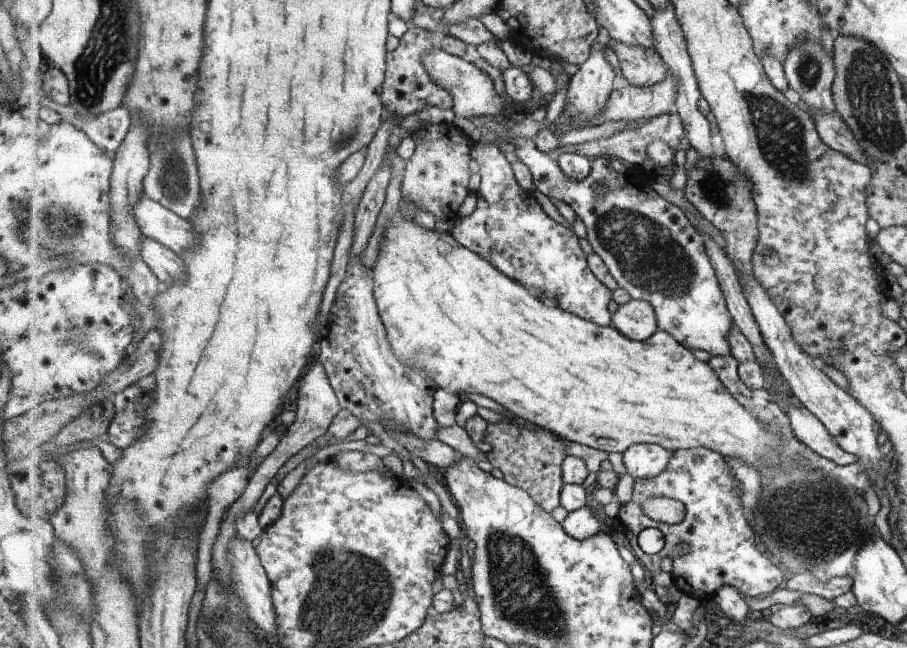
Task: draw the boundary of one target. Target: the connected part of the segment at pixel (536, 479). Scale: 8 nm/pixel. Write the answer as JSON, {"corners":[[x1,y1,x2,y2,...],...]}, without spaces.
{"corners":[[508,416,498,423,487,424,484,441,492,447,491,452,486,453,487,460,502,471,507,482,526,490,549,513,562,506,561,497,565,486,563,466,565,458,568,457,567,441,556,436,552,430]]}

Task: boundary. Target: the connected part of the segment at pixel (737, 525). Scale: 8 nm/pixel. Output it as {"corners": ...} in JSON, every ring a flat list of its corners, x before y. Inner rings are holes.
{"corners":[[695,447,694,449,681,449,672,456,672,460,664,473,658,474,655,478,638,478,634,484,633,498,621,504,617,513,617,522,624,528,626,533,629,533,631,538,629,542,632,547,632,552,636,558,640,560,647,568,649,573,661,571,661,562,665,559,670,559,673,562,673,571,675,586,679,591,686,595,698,598,700,601,713,600,716,598,717,590,722,586,731,585,739,589,743,595,747,597,763,597,782,588,784,582,789,576,781,572,779,566,771,556,765,556,759,546,761,546,755,538,757,534,753,526,750,525,745,510,742,507,738,490,740,484,731,474,730,466,727,458,717,451,705,447],[669,497,670,499,678,500,686,506,685,518,677,524,670,525,652,519,648,514,645,514,643,503,652,498],[649,527,659,528,665,535,665,548,657,554,650,555,643,552,641,546,637,542,637,537,645,529],[680,545,687,545,689,550,685,553,677,552]]}

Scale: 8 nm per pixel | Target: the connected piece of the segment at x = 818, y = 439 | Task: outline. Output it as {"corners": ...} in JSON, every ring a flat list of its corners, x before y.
{"corners":[[793,396,788,403,784,404,784,410,790,416,797,438,816,453,833,459,833,462,841,466,860,460,856,454,848,453,840,447,825,424,800,401,800,398]]}

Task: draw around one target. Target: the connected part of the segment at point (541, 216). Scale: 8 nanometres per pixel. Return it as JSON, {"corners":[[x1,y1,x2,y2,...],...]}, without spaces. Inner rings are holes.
{"corners":[[474,146,473,158,480,167,481,184,478,195,478,206,471,216,459,218,451,232,460,242,477,252,493,263,503,274,509,275,515,281,531,290,539,290,539,298,544,302,556,303,563,310,579,315,581,318,596,322,601,326,612,324,613,317,609,312,609,302,613,299,613,293,607,288,588,263,588,255,583,252,579,236,573,229,555,222,553,218,547,216,547,212,541,208,541,204,527,192,521,192,521,186,513,172,511,162,505,158,505,154,499,150,498,146]]}

